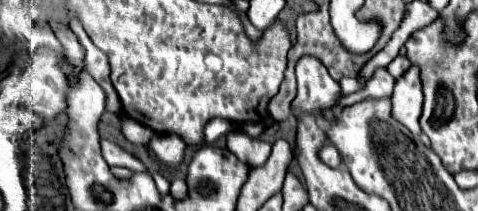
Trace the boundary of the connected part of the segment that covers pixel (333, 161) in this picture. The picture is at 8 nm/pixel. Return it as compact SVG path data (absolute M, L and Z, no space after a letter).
M326 145L326 147L322 147L322 151L320 151L320 159L328 165L328 167L340 167L340 153L336 151L336 147L334 145Z

